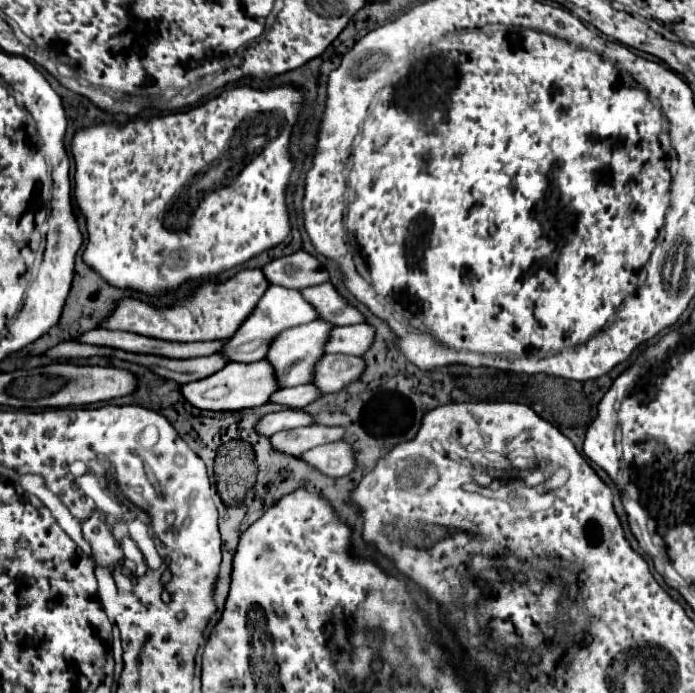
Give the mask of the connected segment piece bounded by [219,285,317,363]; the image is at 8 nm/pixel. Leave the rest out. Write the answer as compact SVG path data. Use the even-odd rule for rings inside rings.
M269 285L267 291L263 293L263 299L257 303L255 311L251 311L251 315L243 321L243 327L239 327L239 331L233 337L225 339L223 351L219 351L219 353L227 361L235 361L235 363L261 361L275 335L279 335L283 329L303 325L303 323L309 323L309 321L315 321L315 319L317 319L315 309L301 297L301 293L297 289Z

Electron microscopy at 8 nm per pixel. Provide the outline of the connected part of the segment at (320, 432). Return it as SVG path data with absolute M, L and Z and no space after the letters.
M307 425L307 427L297 427L289 431L279 431L269 437L271 447L277 449L279 453L285 455L301 455L303 451L309 451L317 445L333 443L343 437L341 427L323 427L323 425Z

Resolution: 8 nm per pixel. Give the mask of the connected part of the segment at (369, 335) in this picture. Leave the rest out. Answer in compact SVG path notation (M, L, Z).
M367 323L349 325L349 327L333 327L331 339L327 339L325 353L343 353L343 355L363 355L373 343L373 327Z

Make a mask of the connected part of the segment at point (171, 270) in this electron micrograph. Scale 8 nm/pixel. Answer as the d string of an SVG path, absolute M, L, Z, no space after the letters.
M235 87L235 89L223 91L219 97L209 99L207 103L191 111L185 111L185 113L173 113L167 117L153 117L153 119L137 119L123 129L119 129L117 125L97 125L97 127L77 131L71 141L71 151L75 157L75 169L77 169L75 171L75 201L87 219L87 233L89 233L89 243L83 253L85 263L93 267L95 271L99 271L111 285L117 285L121 289L141 291L147 295L159 295L163 291L179 287L187 279L207 279L229 267L241 265L247 259L259 255L261 251L281 243L289 235L289 217L285 213L283 193L285 193L285 185L293 169L293 163L289 161L287 145L289 145L293 121L297 119L301 99L303 95L295 91L293 87L277 87L277 89L267 89L267 91L253 89L253 87Z

